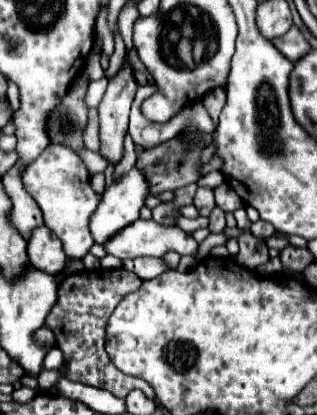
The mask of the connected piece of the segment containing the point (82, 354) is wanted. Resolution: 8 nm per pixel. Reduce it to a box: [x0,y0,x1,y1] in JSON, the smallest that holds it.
[46,269,154,399]

